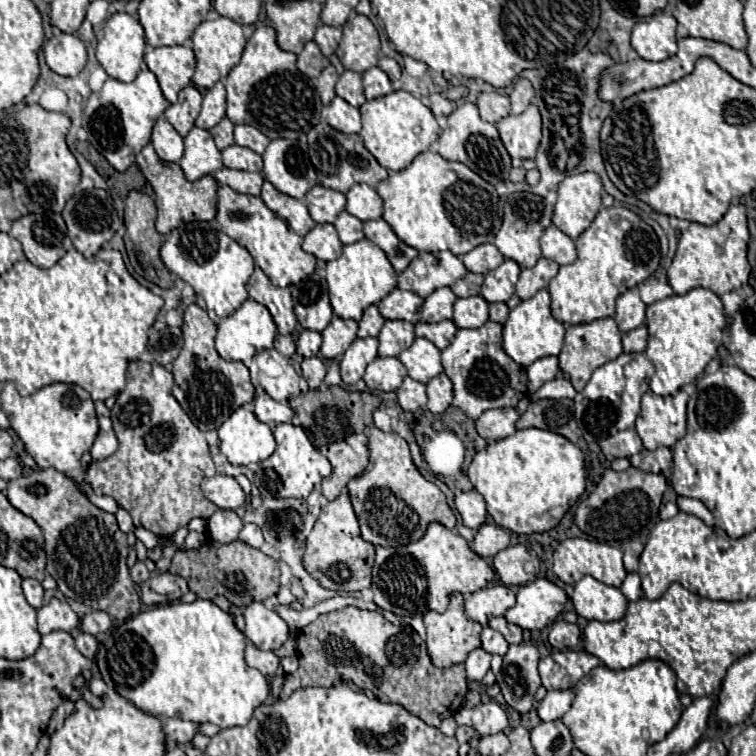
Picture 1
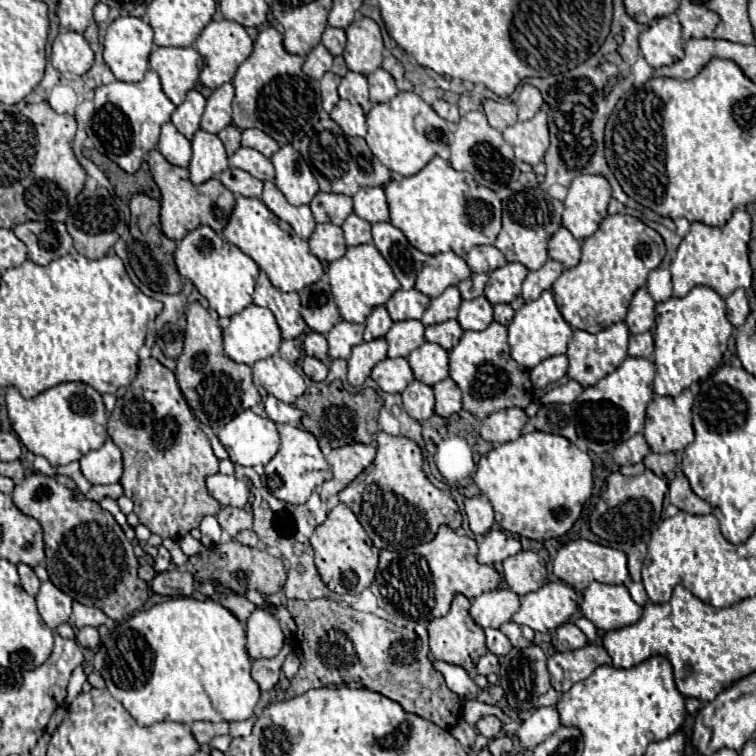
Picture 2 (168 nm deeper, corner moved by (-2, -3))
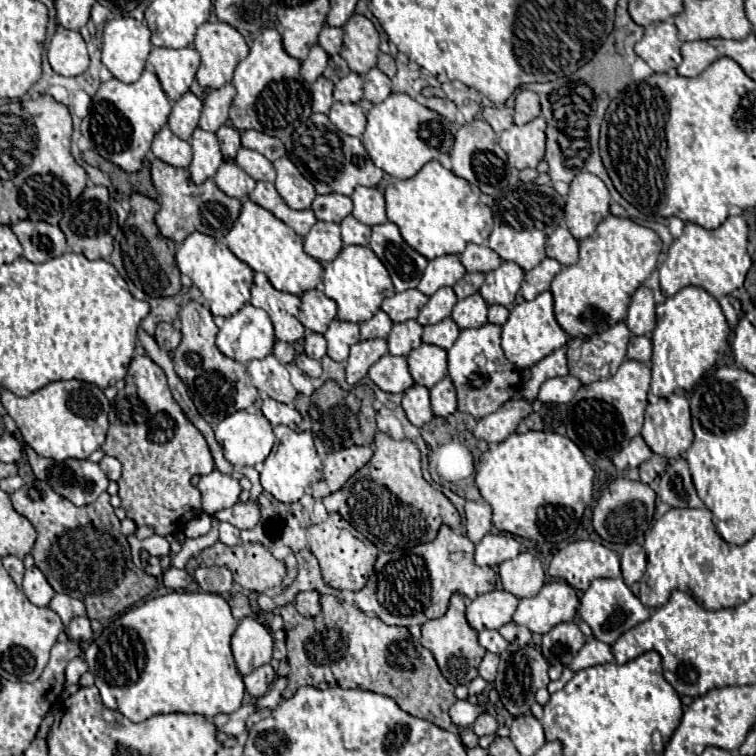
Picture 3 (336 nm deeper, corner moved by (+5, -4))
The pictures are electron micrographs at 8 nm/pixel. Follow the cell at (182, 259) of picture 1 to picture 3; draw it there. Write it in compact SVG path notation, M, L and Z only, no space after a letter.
M191 233L181 247L175 253L177 267L183 275L187 275L193 285L201 291L205 301L211 307L211 313L217 317L231 317L235 315L247 301L249 301L249 287L253 283L253 269L245 265L241 259L237 259L229 247L215 237L203 235L203 233Z

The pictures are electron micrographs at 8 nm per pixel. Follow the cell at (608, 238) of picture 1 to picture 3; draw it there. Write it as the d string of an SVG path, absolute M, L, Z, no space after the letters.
M607 215L591 237L579 241L579 261L573 267L563 267L561 273L551 283L557 323L571 337L591 337L591 335L601 333L601 331L613 327L615 323L623 321L633 293L655 271L659 253L661 253L661 239L657 237L657 233L653 229L641 227L625 217Z

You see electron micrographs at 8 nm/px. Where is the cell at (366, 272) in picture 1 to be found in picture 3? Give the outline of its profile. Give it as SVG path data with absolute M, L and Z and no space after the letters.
M357 245L343 247L337 259L325 265L323 287L325 295L337 303L337 319L349 323L367 321L379 311L381 301L395 293L395 287L391 283L385 265L377 259L377 255L369 247L357 247Z

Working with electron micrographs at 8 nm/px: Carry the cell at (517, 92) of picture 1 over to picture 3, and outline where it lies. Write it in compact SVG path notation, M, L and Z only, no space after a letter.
M519 89L515 99L515 125L525 125L531 119L541 115L541 107L539 107L539 97L533 91L527 89Z

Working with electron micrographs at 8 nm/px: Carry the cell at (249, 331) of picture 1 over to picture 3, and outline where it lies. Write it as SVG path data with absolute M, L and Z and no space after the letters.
M249 303L235 315L227 317L225 325L217 333L219 351L239 363L271 355L273 345L275 335L269 315Z

